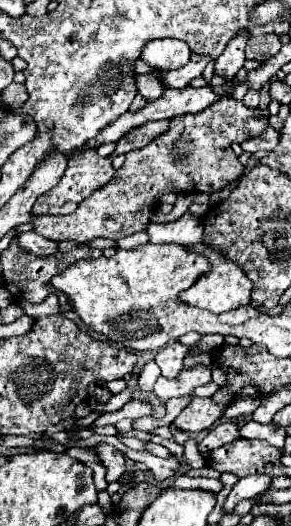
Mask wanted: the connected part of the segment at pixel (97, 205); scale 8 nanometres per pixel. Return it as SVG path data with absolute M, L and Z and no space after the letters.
M224 95L224 99L218 99L212 107L206 107L200 113L188 113L180 115L172 121L172 127L168 133L156 137L152 143L144 145L142 149L134 149L126 153L124 165L116 171L116 177L102 189L94 191L88 199L84 199L78 209L72 215L38 215L32 219L34 231L40 233L46 239L52 241L74 241L74 243L88 243L98 237L108 237L108 239L122 239L132 233L144 231L148 225L150 213L156 211L158 207L158 197L164 193L214 193L228 183L236 181L244 172L244 166L239 160L234 160L232 143L234 141L244 141L248 137L260 135L268 127L268 115L262 115L260 109L248 109L244 107L242 101L232 99L230 95Z

